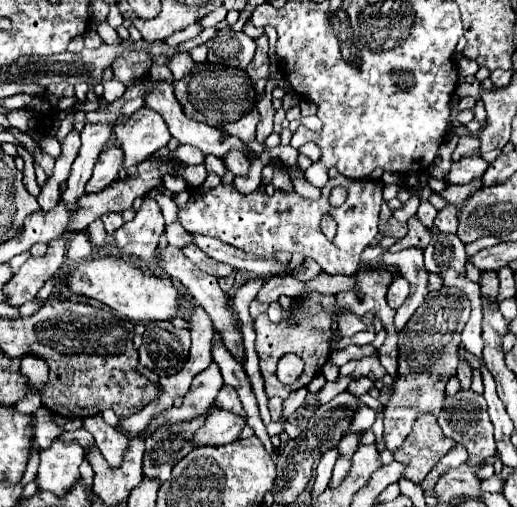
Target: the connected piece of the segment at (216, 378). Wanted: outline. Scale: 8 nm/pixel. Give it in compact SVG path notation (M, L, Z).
M211 362L209 368L205 368L203 372L199 372L193 378L193 384L189 388L189 392L183 398L183 406L181 408L171 408L169 412L153 418L149 430L145 432L145 436L149 436L149 432L153 432L161 422L185 422L185 420L193 420L195 416L205 414L205 410L215 402L217 392L223 386L223 376L219 370L217 362Z

